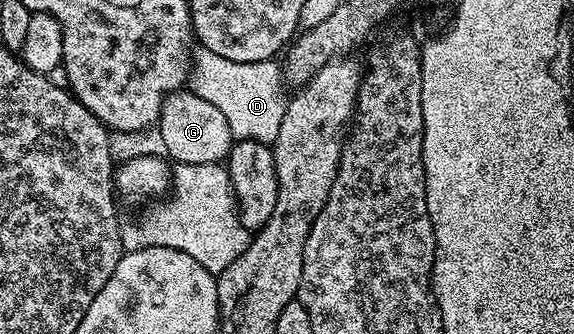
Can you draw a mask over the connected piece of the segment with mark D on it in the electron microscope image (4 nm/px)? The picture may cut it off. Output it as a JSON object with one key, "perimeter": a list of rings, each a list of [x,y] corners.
{"perimeter":[[[198,45],[192,51],[188,87],[224,113],[235,140],[251,139],[271,145],[276,141],[288,95],[282,82],[282,68],[274,59],[251,63],[228,61],[228,57],[220,57],[220,53]]]}

